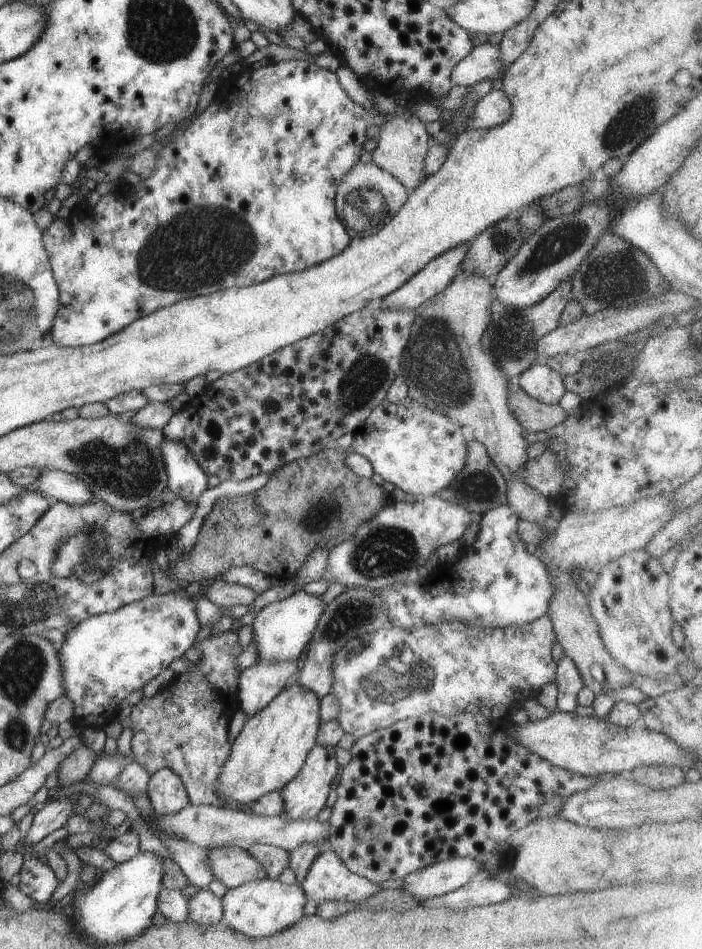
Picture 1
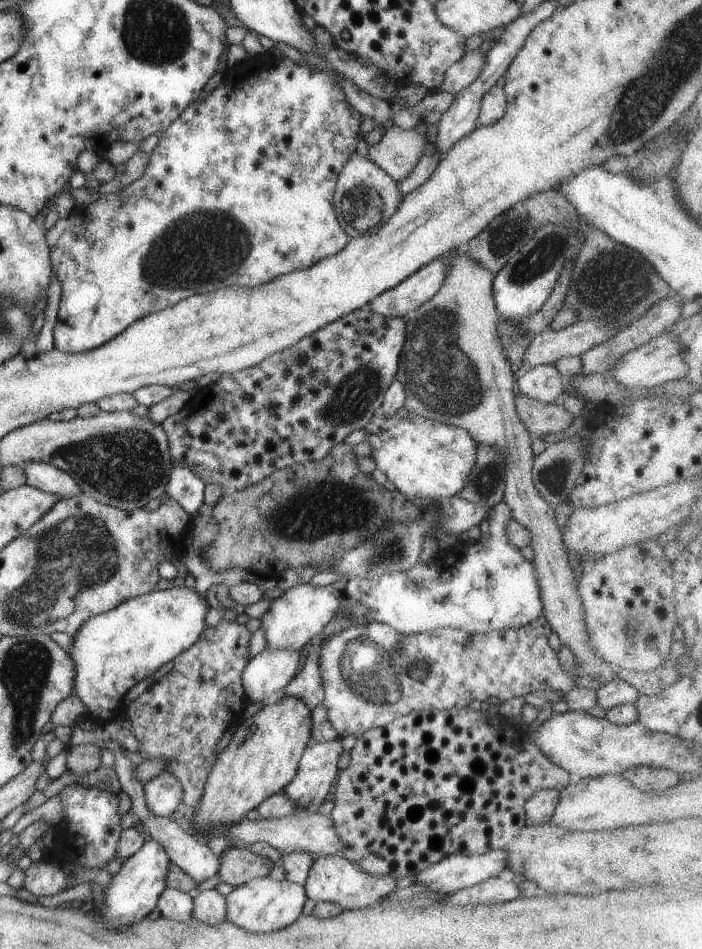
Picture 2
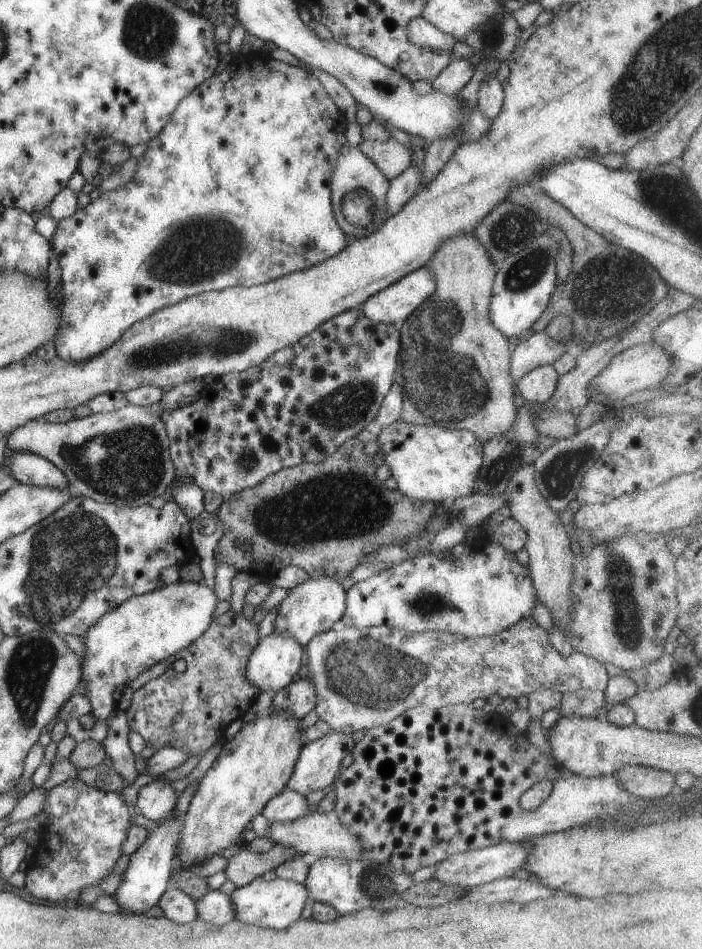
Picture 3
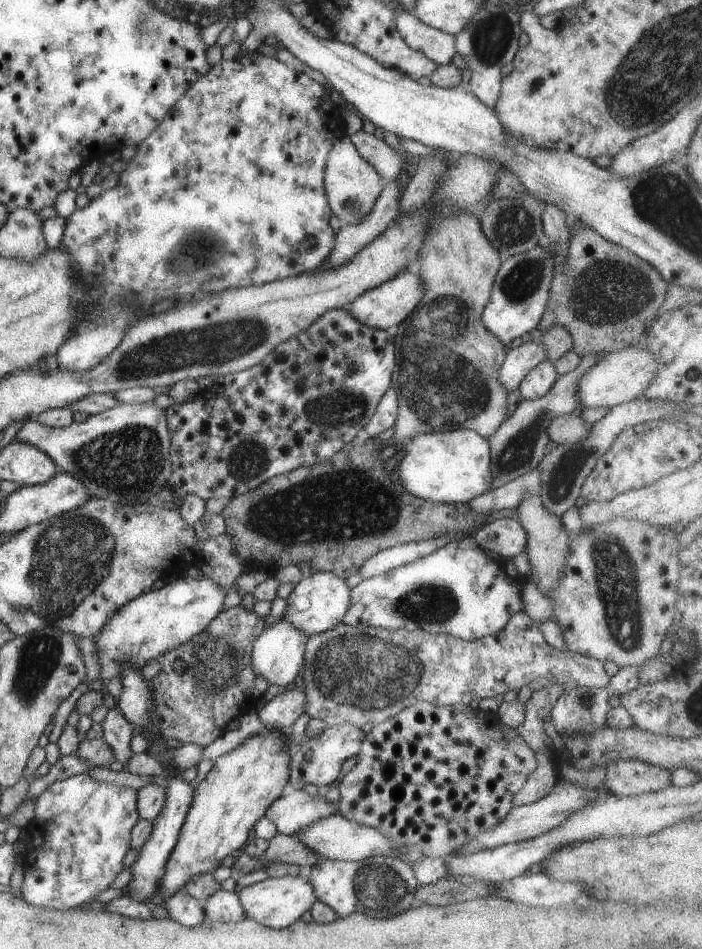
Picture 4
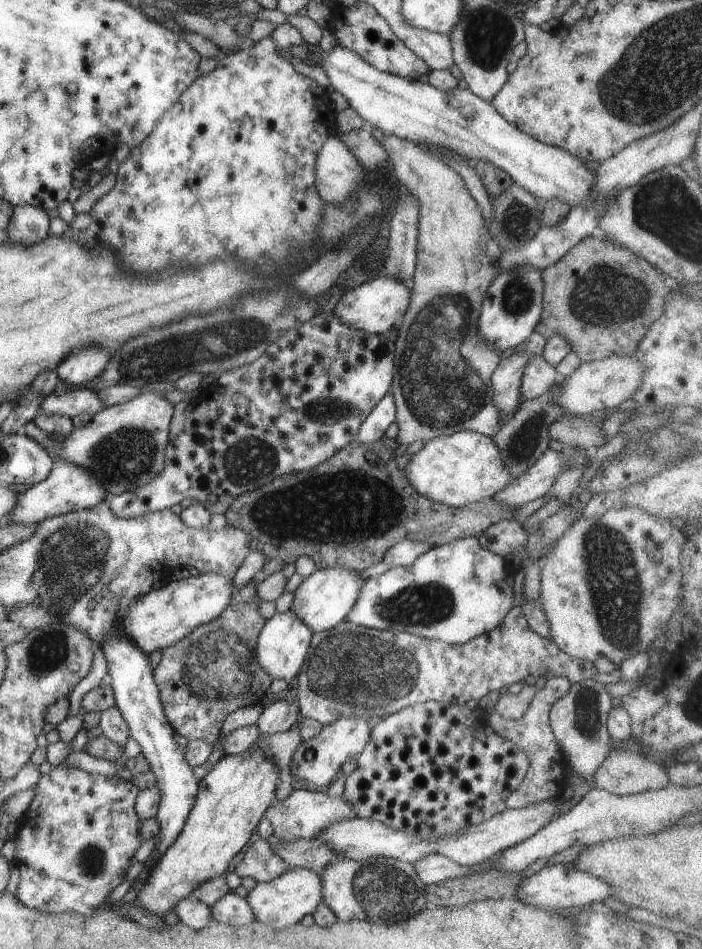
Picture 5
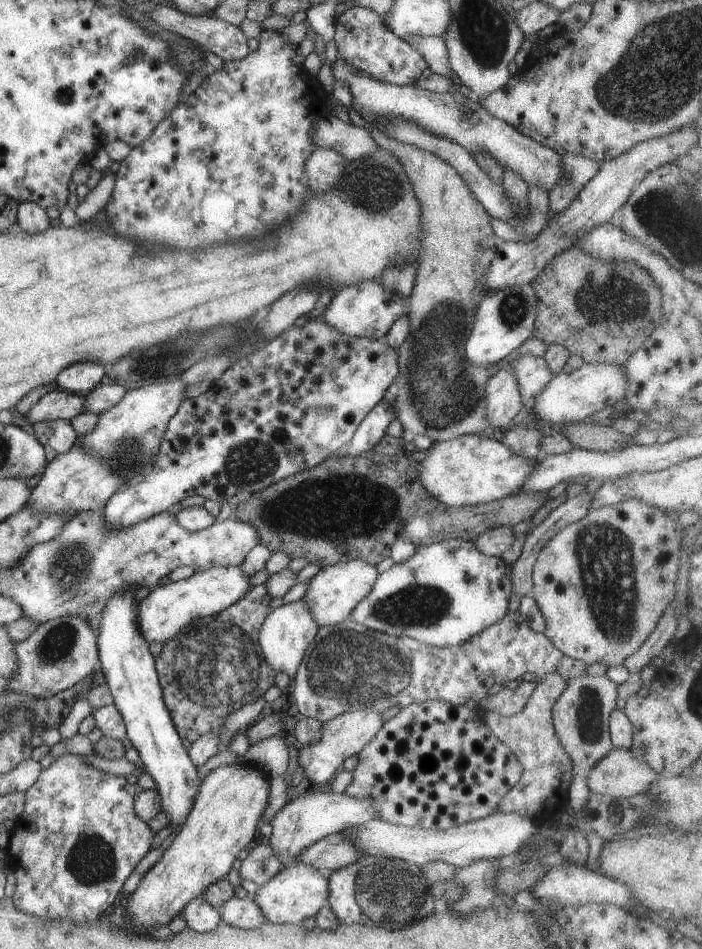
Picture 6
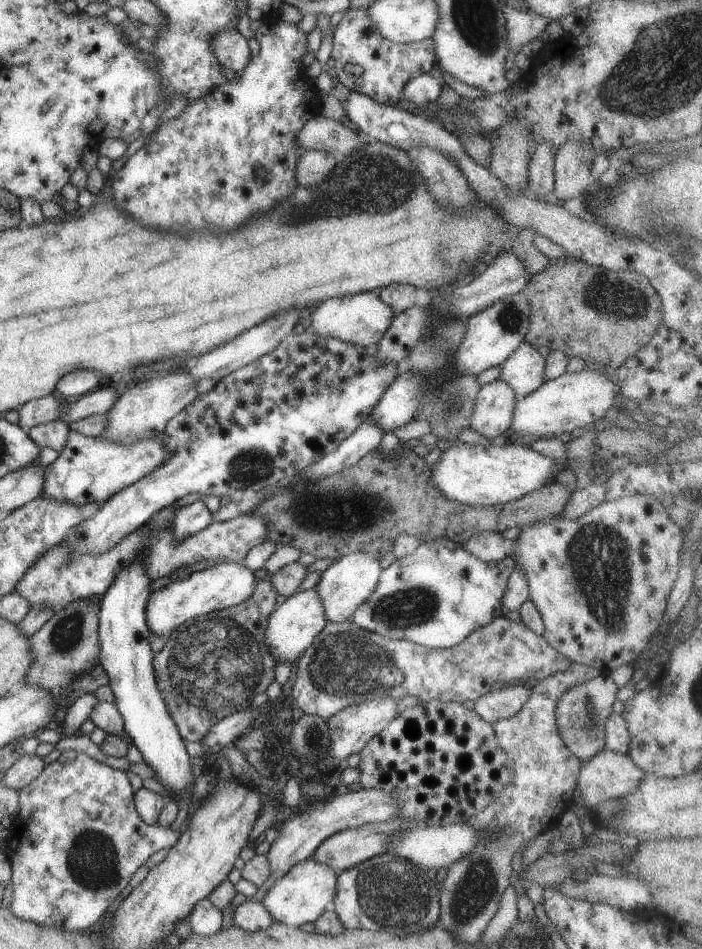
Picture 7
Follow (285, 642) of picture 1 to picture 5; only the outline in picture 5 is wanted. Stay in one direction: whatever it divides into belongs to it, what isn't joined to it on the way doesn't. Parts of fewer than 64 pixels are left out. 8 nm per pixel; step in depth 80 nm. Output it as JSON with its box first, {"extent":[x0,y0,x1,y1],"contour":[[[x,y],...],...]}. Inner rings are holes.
{"extent":[290,567,364,633],"contour":[[[337,567],[315,569],[294,590],[290,611],[313,633],[335,626],[345,619],[355,602],[360,584],[364,581],[355,573],[357,572]]]}

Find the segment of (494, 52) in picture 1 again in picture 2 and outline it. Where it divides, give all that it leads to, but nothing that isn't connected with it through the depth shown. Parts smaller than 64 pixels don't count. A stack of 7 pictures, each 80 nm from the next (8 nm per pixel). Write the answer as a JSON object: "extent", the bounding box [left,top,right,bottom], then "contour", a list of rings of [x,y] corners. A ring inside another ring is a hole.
{"extent":[436,49,486,94],"contour":[[[478,49],[463,53],[463,56],[444,72],[441,84],[436,91],[457,94],[468,84],[471,84],[471,81],[475,80],[475,77],[483,68],[485,59],[486,53],[481,55]]]}

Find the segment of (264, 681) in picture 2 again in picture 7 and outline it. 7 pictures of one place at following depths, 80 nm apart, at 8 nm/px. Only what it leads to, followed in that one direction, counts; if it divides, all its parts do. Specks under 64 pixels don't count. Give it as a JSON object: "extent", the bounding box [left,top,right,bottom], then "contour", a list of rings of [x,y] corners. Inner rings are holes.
{"extent":[264,587,327,664],"contour":[[[312,587],[306,591],[289,595],[278,608],[273,609],[264,628],[264,643],[276,662],[285,661],[291,664],[293,660],[297,661],[298,656],[319,634],[327,622],[320,600],[319,595]]]}

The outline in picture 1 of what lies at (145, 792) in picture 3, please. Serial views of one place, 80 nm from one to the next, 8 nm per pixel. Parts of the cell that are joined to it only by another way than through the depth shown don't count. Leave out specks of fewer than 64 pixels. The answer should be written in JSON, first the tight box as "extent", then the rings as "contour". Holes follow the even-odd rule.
{"extent":[145,768,189,815],"contour":[[[160,768],[149,776],[145,795],[152,810],[162,815],[177,812],[189,804],[186,788],[170,768]]]}

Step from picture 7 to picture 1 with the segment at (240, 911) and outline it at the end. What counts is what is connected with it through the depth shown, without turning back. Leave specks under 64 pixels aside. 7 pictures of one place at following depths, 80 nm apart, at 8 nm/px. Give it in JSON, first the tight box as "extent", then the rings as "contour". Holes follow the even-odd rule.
{"extent":[188,889,222,925],"contour":[[[198,889],[188,898],[188,919],[198,925],[212,925],[222,918],[221,899],[209,889]]]}

